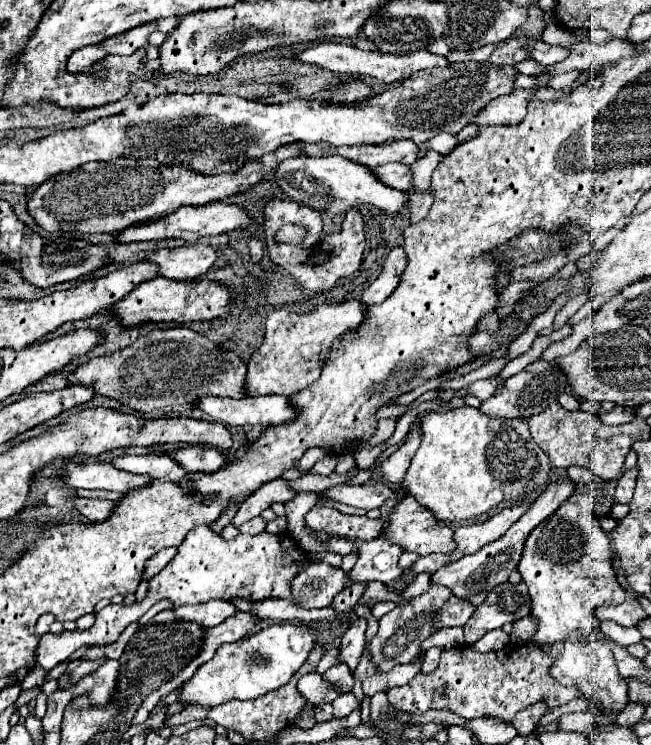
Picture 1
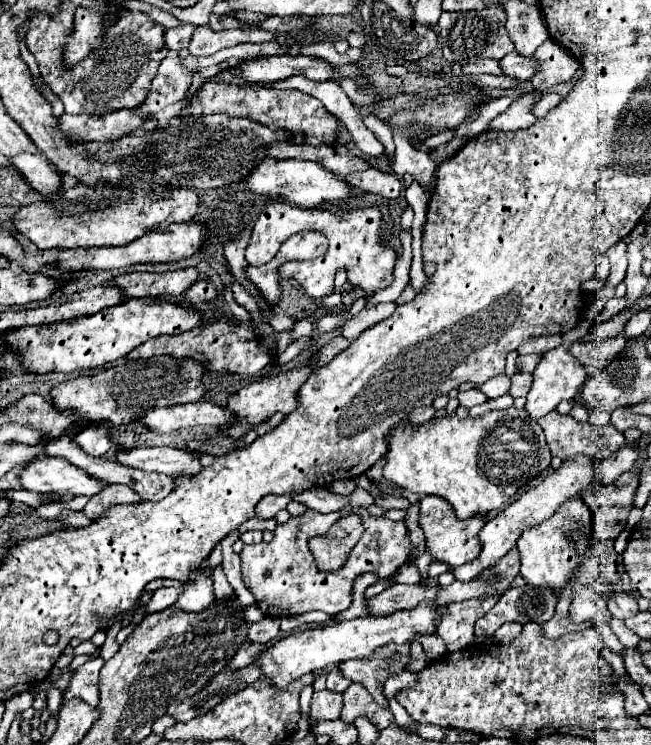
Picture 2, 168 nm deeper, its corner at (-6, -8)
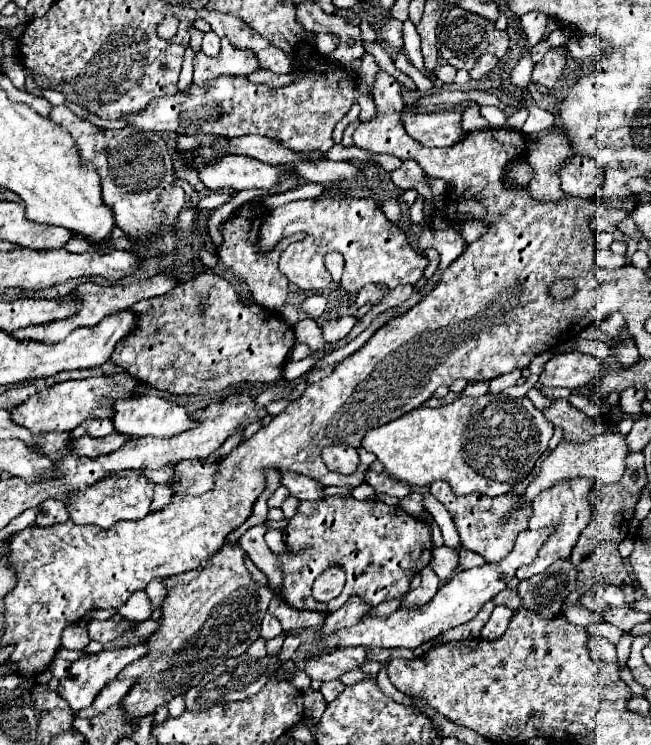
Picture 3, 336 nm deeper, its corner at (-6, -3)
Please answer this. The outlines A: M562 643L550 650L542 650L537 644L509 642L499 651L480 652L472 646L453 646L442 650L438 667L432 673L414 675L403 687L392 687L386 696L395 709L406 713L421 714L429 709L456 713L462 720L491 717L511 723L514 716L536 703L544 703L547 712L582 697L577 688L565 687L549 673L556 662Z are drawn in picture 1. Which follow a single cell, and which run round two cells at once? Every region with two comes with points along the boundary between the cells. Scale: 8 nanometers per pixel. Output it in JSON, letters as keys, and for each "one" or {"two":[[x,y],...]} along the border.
{"A":"one"}

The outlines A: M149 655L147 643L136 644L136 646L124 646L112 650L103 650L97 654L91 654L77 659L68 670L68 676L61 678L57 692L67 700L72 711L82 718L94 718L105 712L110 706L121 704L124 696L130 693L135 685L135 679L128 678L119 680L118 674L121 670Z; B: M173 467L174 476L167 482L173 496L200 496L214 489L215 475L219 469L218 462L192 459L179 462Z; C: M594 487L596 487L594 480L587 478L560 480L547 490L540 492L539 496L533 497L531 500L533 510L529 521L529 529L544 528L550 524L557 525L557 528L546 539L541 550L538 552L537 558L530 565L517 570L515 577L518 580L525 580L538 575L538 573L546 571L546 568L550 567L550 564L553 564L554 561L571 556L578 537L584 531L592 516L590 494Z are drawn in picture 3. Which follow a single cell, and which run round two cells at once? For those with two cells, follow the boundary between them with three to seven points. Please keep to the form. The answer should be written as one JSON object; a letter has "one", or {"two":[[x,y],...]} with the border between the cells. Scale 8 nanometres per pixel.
{"A":{"two":[[116,679],[112,679],[95,696],[92,703],[76,712]]},"B":"one","C":"one"}

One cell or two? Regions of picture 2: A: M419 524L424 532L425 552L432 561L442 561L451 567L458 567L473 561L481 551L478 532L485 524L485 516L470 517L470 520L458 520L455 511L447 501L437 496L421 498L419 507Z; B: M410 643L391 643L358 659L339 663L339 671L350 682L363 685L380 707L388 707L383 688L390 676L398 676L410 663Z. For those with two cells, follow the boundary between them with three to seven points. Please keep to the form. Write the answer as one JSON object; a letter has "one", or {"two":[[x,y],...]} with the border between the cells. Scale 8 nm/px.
{"A":"one","B":"one"}

